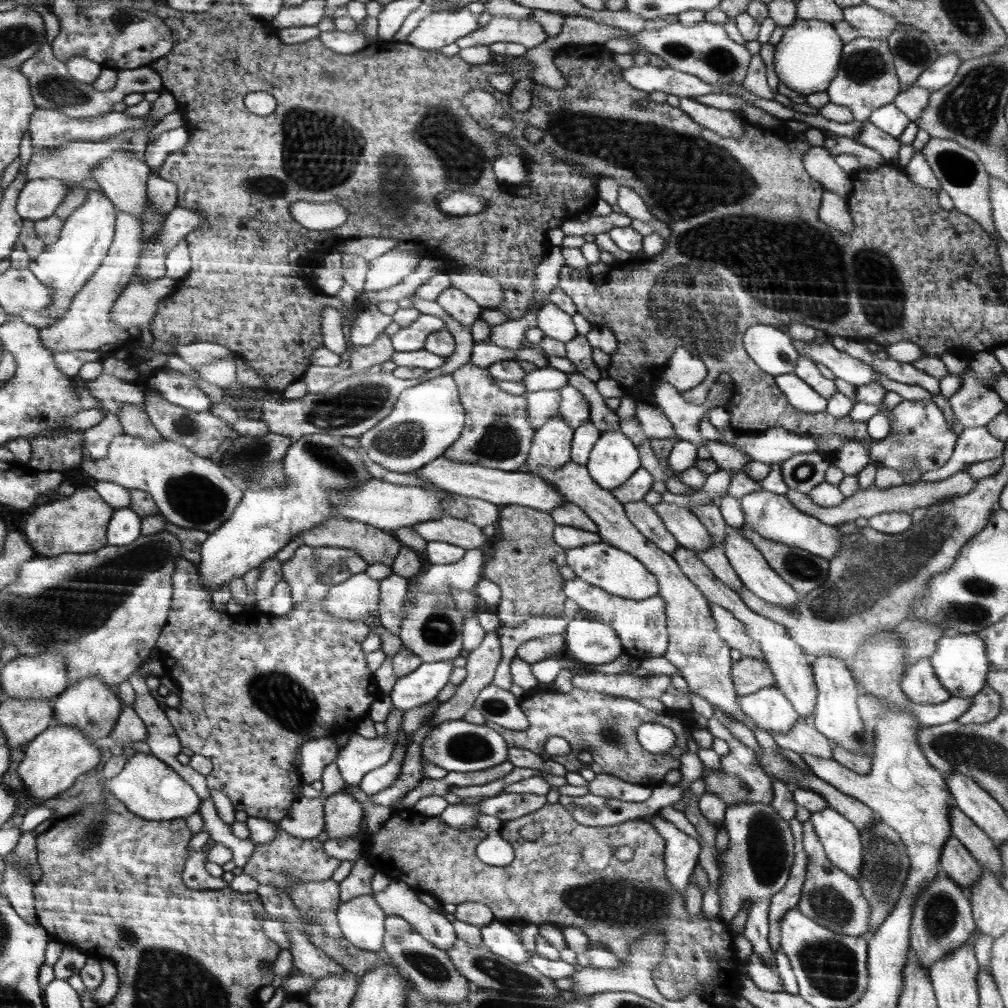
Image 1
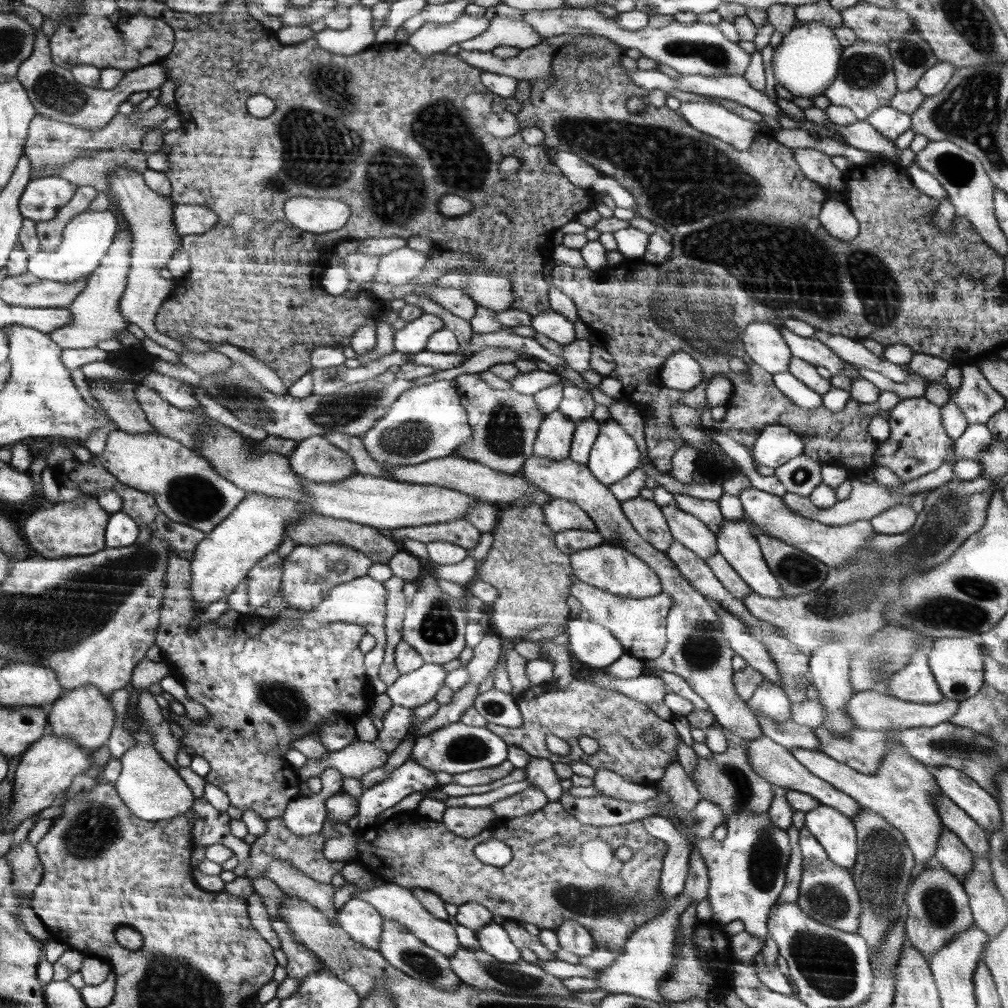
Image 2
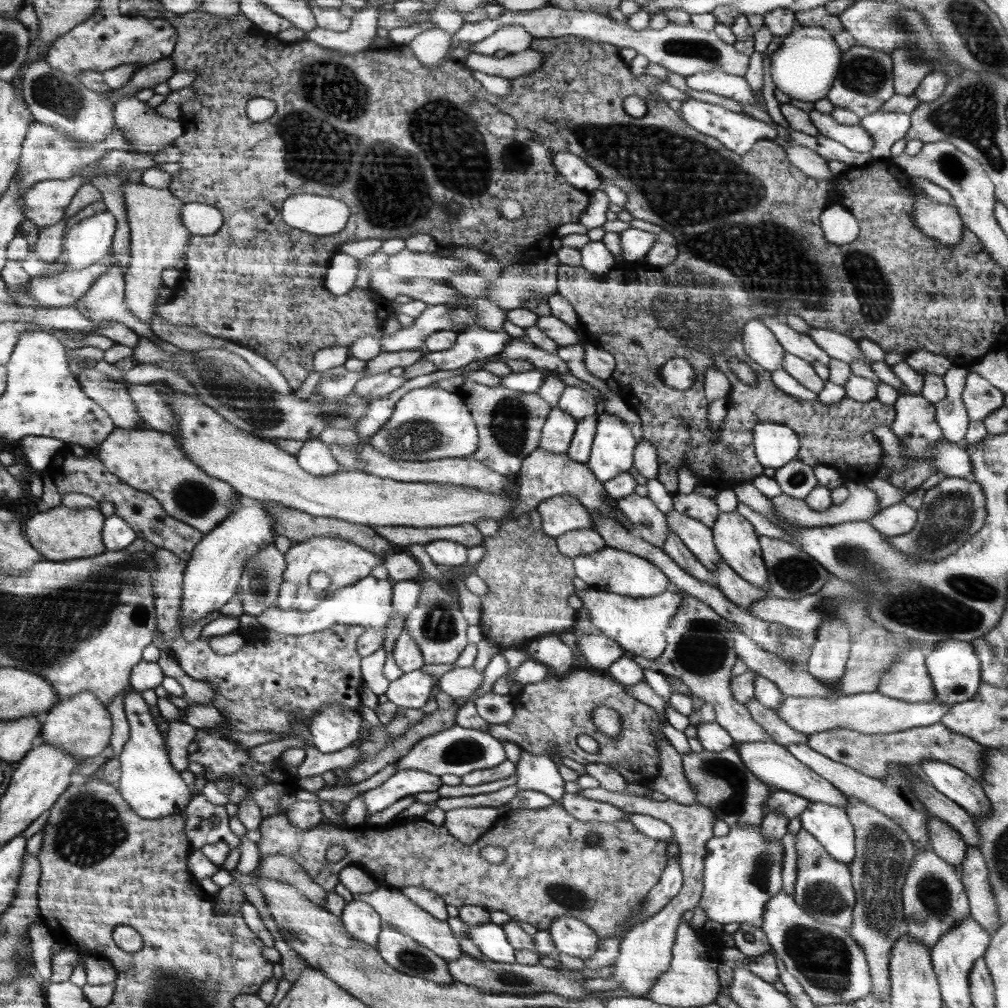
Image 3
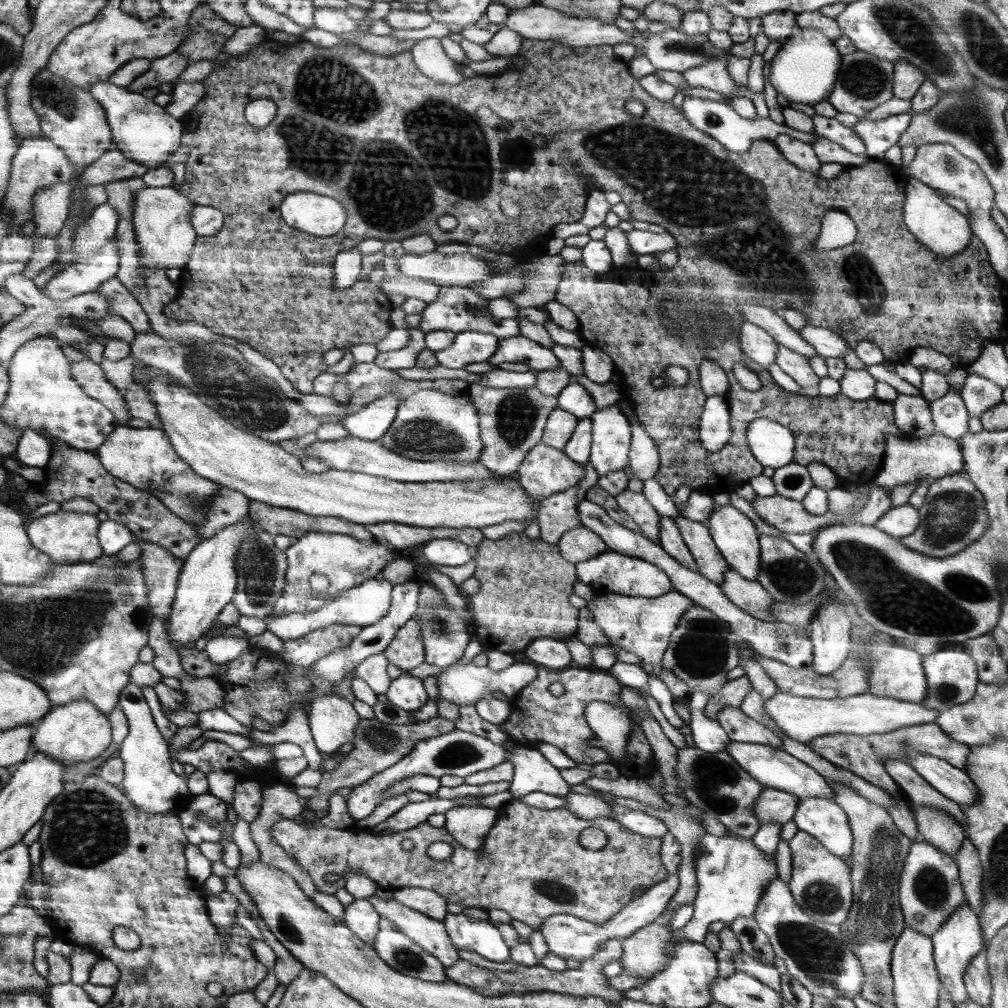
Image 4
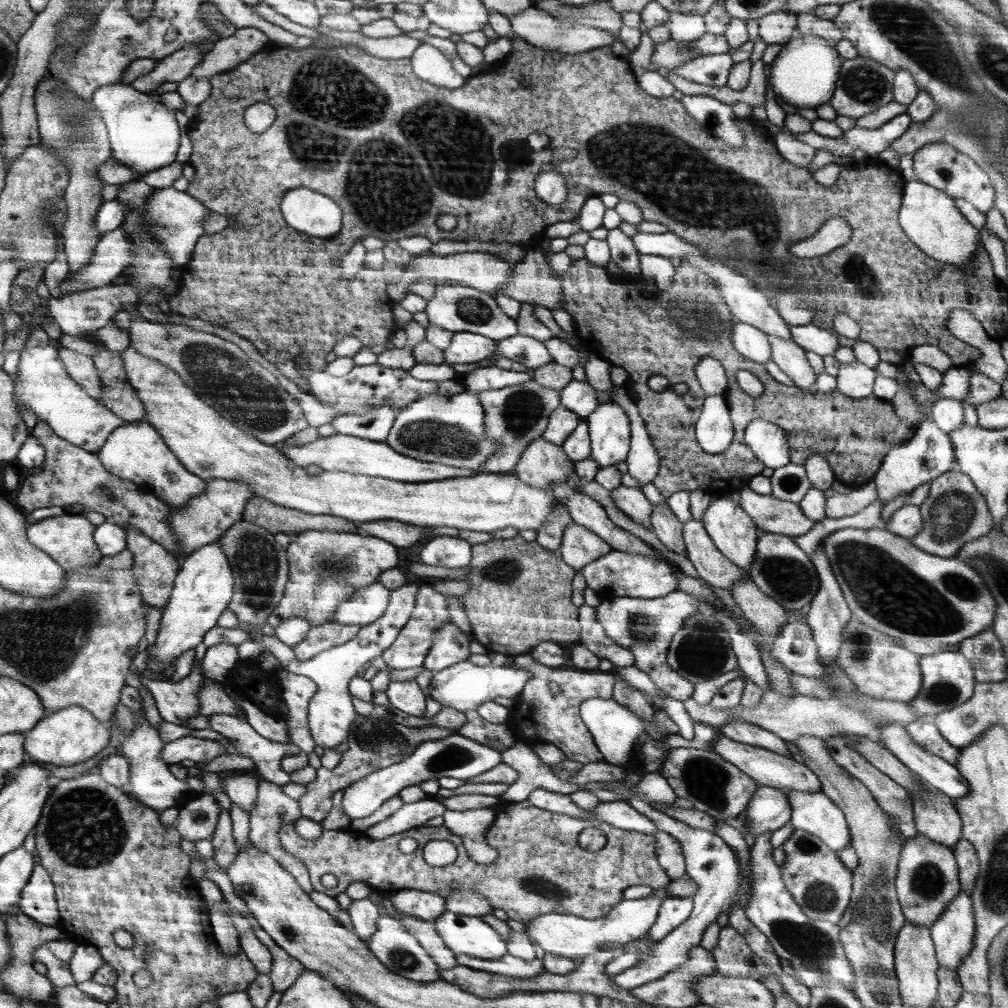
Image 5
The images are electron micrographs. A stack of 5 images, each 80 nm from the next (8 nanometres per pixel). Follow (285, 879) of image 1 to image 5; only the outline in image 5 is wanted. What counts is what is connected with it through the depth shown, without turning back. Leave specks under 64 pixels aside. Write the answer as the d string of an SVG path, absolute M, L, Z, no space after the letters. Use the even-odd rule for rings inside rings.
M527 800L516 803L508 803L501 801L496 805L494 811L495 811L495 819L494 822L492 823L492 826L490 826L490 828L485 832L485 839L486 842L492 848L495 848L499 852L499 855L497 856L496 860L488 864L478 864L477 861L474 861L472 857L469 856L469 853L465 849L464 841L460 838L460 836L454 834L449 828L446 828L444 825L440 825L437 827L430 827L423 825L421 825L420 827L412 827L408 830L383 838L382 840L374 840L372 837L366 836L363 833L356 834L347 829L338 831L326 830L323 831L323 834L320 835L318 839L306 840L300 837L296 833L296 831L294 830L294 823L293 823L293 824L285 824L284 826L282 826L282 828L280 828L279 839L280 842L282 843L282 846L289 853L292 853L294 856L296 856L296 858L299 858L302 861L302 864L305 864L307 866L309 877L311 878L311 883L313 884L314 890L321 893L326 893L328 896L331 896L332 898L335 898L338 894L340 894L340 892L346 892L347 888L353 882L367 882L376 891L382 891L390 894L398 892L400 888L407 888L407 889L416 889L420 891L438 893L440 896L444 898L446 895L449 895L452 891L457 890L457 888L460 887L461 889L470 889L471 891L481 892L485 896L485 899L493 906L494 909L502 908L502 910L506 912L509 918L518 920L518 922L522 922L524 924L530 923L534 919L538 919L542 915L548 915L550 913L581 916L585 917L586 919L601 919L604 915L608 915L609 912L612 911L613 908L616 907L618 903L623 902L624 900L623 892L629 886L636 886L636 884L646 884L646 886L651 886L653 889L656 889L656 888L666 887L667 884L669 884L669 882L671 881L670 877L666 875L664 869L660 867L660 864L656 859L656 851L654 850L654 844L656 842L656 839L653 834L644 834L641 832L636 832L631 830L622 830L620 828L612 826L611 824L608 824L606 822L600 822L599 820L596 819L586 820L581 818L574 818L566 814L558 814L556 812L550 812L548 810L532 806L532 804L530 804L530 802L527 802ZM588 827L599 828L600 830L602 830L602 834L606 836L607 842L602 849L595 852L591 852L578 845L578 835L580 834L580 832L582 832L582 830L584 830L584 828ZM402 838L414 838L414 840L416 840L416 842L418 843L417 849L410 854L402 853L400 849L398 849L398 842L400 842ZM431 840L449 840L450 842L452 842L452 844L454 844L454 846L456 846L457 848L457 859L448 866L430 866L429 864L426 864L426 861L423 859L423 848ZM324 874L334 874L334 876L336 876L336 878L339 879L339 883L337 883L336 886L334 886L334 888L325 888L324 885L322 885L322 883L320 882L320 878L322 878Z

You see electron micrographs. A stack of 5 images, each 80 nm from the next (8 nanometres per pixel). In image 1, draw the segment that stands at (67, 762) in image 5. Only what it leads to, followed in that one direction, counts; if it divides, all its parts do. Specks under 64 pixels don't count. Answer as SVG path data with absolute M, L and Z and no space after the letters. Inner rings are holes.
M89 676L80 682L68 686L64 692L61 692L55 698L55 709L57 713L58 724L70 724L84 729L90 740L99 740L108 737L112 732L112 722L118 720L120 714L120 698L110 692L101 676Z

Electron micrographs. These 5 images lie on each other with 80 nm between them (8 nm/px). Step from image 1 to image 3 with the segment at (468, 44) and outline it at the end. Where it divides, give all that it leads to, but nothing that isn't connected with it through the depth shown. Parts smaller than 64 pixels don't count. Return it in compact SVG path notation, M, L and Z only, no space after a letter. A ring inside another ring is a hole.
M507 24L499 28L494 34L484 40L465 46L469 51L482 54L494 55L499 50L510 53L520 53L530 49L534 37L524 30L519 24Z

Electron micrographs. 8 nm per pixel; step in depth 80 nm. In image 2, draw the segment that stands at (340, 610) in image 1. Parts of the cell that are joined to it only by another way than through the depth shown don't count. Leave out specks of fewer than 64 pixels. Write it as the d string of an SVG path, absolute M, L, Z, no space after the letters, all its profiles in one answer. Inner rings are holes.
M362 576L350 581L350 583L340 584L330 592L329 596L317 607L311 609L301 618L301 627L306 630L318 630L325 624L331 622L355 622L367 629L367 634L372 635L376 640L376 649L365 654L365 670L371 680L374 692L385 693L387 686L379 679L379 669L383 664L384 650L386 648L385 637L385 600L386 592L382 588L382 583L373 580L370 576Z

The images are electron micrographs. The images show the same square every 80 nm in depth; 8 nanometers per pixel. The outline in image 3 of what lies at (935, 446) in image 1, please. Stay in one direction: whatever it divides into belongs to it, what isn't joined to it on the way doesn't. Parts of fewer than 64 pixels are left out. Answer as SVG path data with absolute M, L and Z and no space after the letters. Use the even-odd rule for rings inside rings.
M900 394L898 400L893 404L895 419L892 421L892 432L903 444L903 455L907 462L905 468L898 472L893 472L889 478L889 483L904 492L912 493L935 472L933 462L933 446L935 442L944 439L942 429L936 422L934 403L926 400L922 395Z

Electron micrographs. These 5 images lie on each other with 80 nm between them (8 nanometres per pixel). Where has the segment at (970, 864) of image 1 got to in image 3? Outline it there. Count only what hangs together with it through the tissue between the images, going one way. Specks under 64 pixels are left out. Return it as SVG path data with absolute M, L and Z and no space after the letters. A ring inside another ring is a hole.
M934 815L927 818L927 831L931 849L943 860L959 869L965 860L966 849L969 847L965 840L947 822Z

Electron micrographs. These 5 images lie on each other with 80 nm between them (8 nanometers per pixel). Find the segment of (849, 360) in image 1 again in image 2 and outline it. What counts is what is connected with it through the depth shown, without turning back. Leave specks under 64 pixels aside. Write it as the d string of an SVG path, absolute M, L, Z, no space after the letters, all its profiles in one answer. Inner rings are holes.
M788 328L778 329L783 341L788 345L793 356L797 356L812 365L827 368L833 375L842 373L851 380L856 380L859 376L857 365L846 362L835 352L832 352L828 345L822 344L813 337L803 337Z

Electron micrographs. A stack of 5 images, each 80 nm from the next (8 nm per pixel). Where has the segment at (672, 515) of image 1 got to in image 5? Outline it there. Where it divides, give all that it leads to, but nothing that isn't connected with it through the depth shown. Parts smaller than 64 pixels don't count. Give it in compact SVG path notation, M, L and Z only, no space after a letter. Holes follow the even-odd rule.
M690 520L690 522L683 524L683 542L686 546L687 558L696 567L698 576L711 586L730 590L734 587L736 581L750 580L749 574L746 574L746 571L736 567L716 549L701 521Z

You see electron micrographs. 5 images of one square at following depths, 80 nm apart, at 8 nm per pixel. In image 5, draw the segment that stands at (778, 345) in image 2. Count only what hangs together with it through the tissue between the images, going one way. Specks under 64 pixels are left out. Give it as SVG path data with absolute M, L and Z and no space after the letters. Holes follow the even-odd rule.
M736 321L731 332L731 343L732 348L744 358L760 364L772 362L770 341L762 329Z

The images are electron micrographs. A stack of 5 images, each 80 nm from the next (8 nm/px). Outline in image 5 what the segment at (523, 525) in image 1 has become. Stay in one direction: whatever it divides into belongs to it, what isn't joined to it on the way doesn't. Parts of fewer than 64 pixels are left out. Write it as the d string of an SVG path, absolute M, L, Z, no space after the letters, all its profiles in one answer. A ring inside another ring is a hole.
M517 535L512 539L493 539L485 544L476 544L472 550L473 560L469 565L470 571L467 572L468 574L464 578L464 581L468 581L472 585L472 590L468 590L466 594L460 597L466 618L471 626L472 639L477 640L482 646L485 646L488 652L502 653L513 657L533 651L537 644L541 642L555 642L562 646L562 648L568 649L568 651L571 651L572 646L575 646L575 644L582 644L582 638L580 638L580 620L578 620L580 607L578 607L578 604L574 604L574 576L578 576L579 571L564 560L558 549L546 549L538 545L535 541L527 543L526 540L523 540L522 537Z

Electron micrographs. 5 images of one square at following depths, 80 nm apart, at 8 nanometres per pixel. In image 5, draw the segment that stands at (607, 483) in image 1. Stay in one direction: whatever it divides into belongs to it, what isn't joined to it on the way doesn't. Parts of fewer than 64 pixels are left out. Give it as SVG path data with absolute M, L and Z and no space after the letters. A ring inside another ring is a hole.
M607 401L600 403L586 418L592 440L592 457L600 467L616 466L626 460L630 448L629 415L621 405Z

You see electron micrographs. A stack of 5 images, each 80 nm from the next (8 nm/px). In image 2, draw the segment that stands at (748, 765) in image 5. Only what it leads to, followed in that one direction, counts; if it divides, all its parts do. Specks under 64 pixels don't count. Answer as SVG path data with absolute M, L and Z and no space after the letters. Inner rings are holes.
M764 734L748 743L747 757L754 772L764 777L764 780L771 782L771 784L806 792L806 794L820 801L820 803L831 808L836 808L850 818L864 809L858 802L844 794L844 791L840 792L840 790L832 786L828 781L824 781L815 774L812 774L812 772L793 757L789 749L776 744L776 742Z

